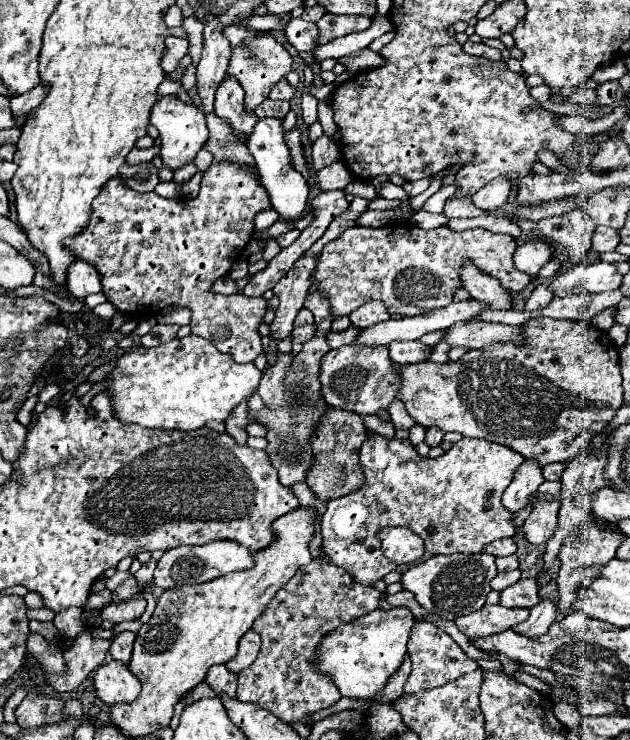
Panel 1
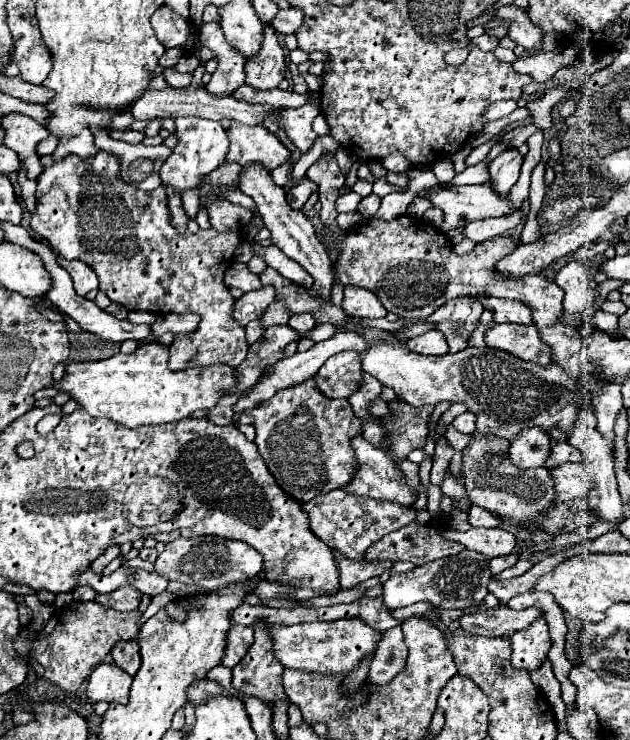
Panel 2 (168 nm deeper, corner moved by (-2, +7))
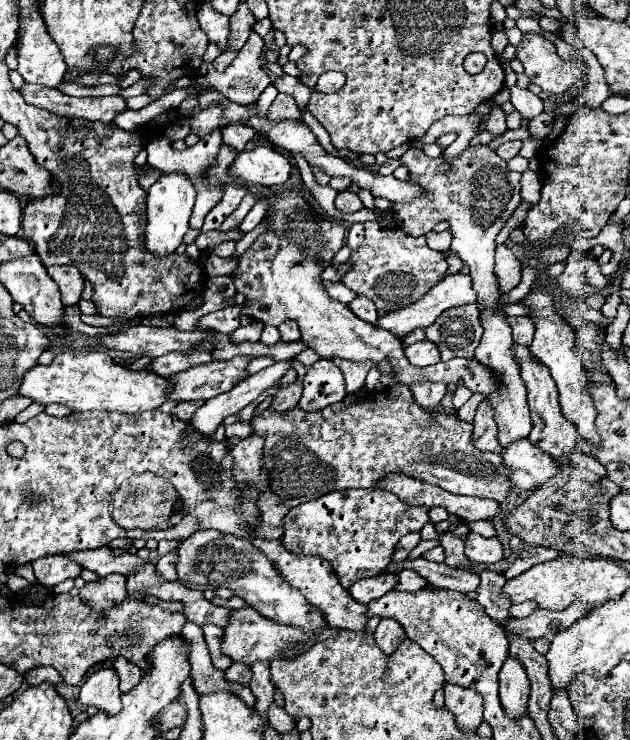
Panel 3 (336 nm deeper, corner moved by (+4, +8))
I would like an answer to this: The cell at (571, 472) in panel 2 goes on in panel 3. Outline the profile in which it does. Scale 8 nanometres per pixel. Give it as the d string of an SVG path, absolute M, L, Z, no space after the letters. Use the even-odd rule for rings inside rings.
M519 440L519 444L511 444L511 448L501 450L501 456L503 462L507 462L507 468L511 468L513 484L519 490L537 490L551 478L555 478L563 468L559 460L547 456L529 440Z

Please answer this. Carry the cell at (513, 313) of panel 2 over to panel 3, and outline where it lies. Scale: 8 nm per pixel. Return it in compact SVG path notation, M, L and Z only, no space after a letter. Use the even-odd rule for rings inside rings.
M507 316L507 324L513 330L513 340L517 344L525 344L529 346L533 340L533 330L535 326L531 324L531 320L527 316Z

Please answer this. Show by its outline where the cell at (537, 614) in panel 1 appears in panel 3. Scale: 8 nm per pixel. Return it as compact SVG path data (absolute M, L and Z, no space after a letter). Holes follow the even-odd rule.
M509 656L499 672L499 698L511 718L519 718L527 710L529 678L519 658Z

